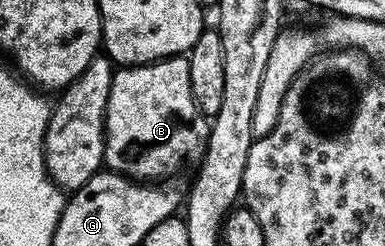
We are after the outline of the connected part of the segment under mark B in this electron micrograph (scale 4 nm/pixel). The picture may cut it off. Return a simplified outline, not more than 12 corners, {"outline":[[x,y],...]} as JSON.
{"outline":[[186,56],[122,66],[105,167],[158,182],[210,125]]}

